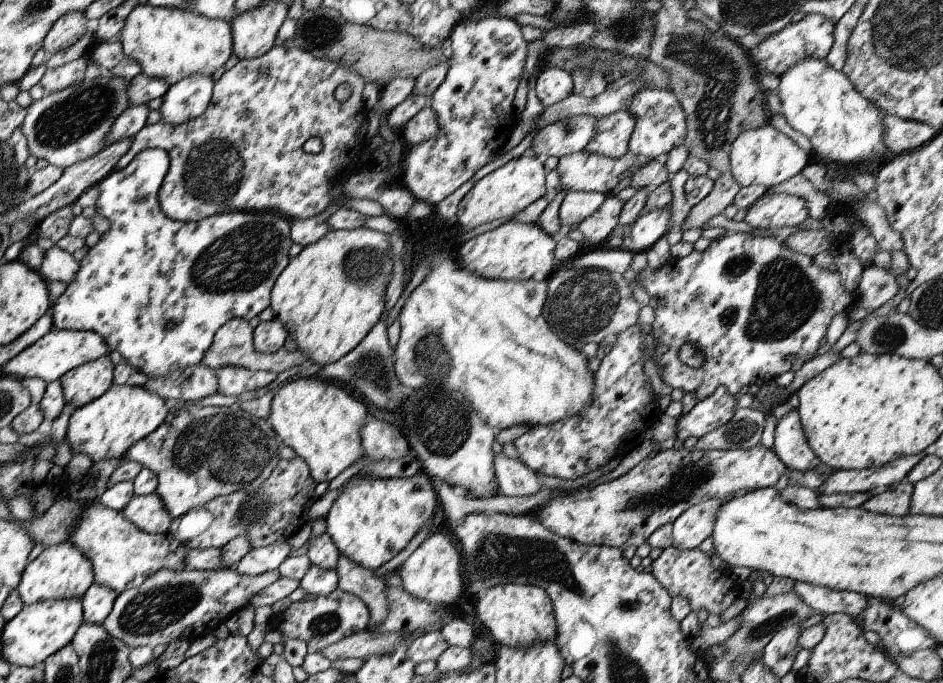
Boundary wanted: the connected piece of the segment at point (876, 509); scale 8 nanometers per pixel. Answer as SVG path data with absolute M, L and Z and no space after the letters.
M904 478L884 492L872 495L861 507L876 514L906 516L910 512L912 493L913 484Z

